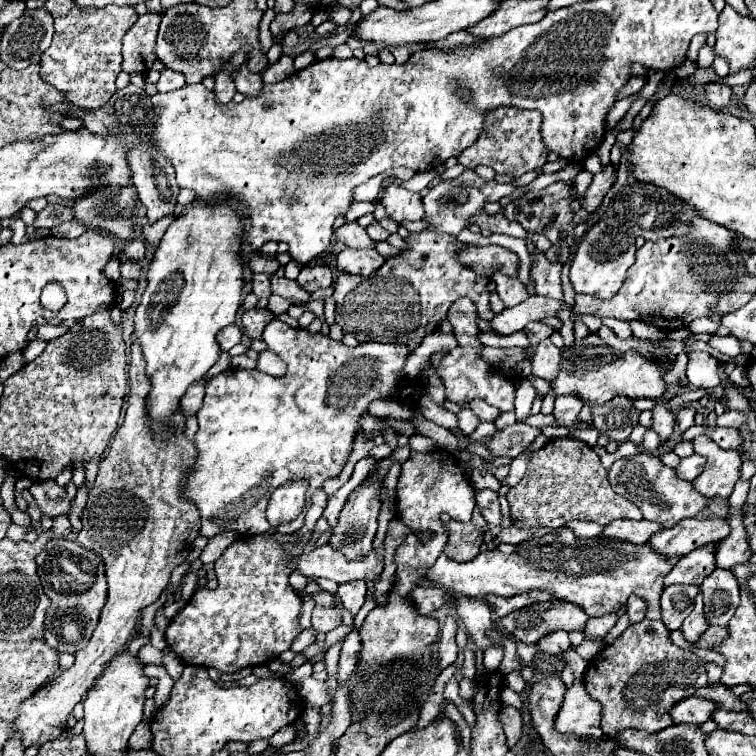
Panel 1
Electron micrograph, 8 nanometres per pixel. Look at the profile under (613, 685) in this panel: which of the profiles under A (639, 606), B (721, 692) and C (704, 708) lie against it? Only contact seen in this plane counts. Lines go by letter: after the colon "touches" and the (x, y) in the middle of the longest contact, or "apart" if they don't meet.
A: touches (638, 621)
B: touches (700, 687)
C: touches (674, 704)

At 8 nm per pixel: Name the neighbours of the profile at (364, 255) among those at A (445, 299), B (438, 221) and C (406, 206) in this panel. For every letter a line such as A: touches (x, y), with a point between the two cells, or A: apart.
A: touches (362, 275)
B: apart
C: apart

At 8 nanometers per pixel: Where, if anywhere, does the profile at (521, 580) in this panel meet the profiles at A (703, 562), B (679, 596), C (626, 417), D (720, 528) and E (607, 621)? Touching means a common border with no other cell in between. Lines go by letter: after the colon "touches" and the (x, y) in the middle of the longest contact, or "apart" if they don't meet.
A: touches (668, 572)
B: touches (659, 603)
C: apart
D: touches (660, 553)
E: touches (603, 615)

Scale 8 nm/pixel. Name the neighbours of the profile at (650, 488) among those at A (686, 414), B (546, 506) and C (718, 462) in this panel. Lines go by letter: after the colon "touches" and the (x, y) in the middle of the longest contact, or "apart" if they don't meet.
A: apart
B: touches (622, 496)
C: touches (699, 491)

